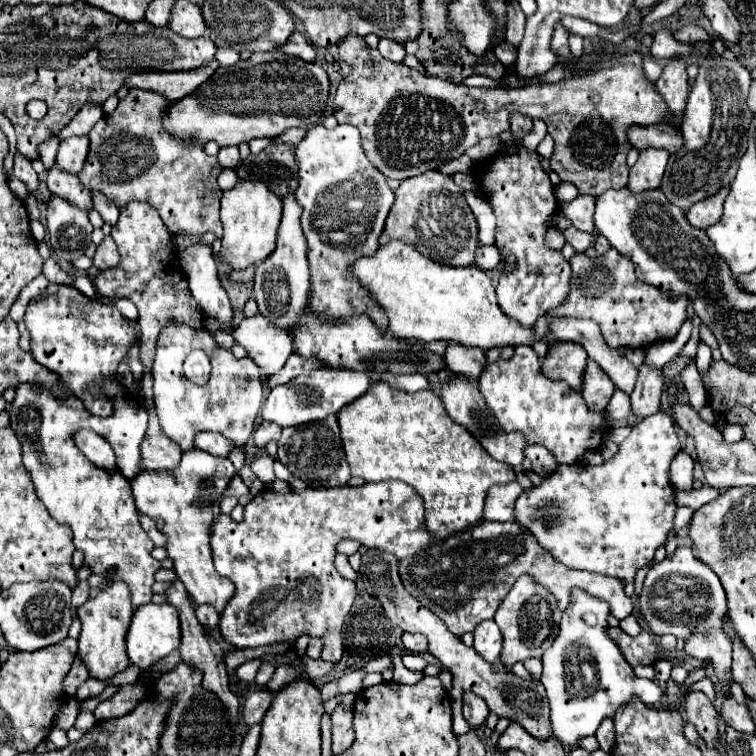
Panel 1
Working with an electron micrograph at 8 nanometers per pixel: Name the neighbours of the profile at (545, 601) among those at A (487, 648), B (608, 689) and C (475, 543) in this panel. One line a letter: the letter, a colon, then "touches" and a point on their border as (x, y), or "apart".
A: touches (502, 638)
B: touches (555, 636)
C: touches (538, 584)

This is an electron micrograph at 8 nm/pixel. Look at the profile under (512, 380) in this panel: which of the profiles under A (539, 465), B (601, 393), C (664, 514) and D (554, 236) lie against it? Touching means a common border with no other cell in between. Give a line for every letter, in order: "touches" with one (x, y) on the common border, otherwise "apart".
A: touches (546, 450)
B: touches (587, 404)
C: touches (569, 463)
D: apart

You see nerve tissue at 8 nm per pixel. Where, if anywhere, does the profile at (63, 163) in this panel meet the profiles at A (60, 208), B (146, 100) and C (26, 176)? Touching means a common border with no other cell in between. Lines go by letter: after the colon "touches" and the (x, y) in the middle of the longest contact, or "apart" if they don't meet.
A: apart
B: touches (86, 155)
C: apart

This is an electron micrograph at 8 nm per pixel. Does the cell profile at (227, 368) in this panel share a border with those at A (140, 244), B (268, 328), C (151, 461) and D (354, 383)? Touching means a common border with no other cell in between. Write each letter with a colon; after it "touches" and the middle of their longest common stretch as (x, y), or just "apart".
A: touches (167, 326)
B: touches (256, 364)
C: touches (163, 432)
D: touches (260, 409)

